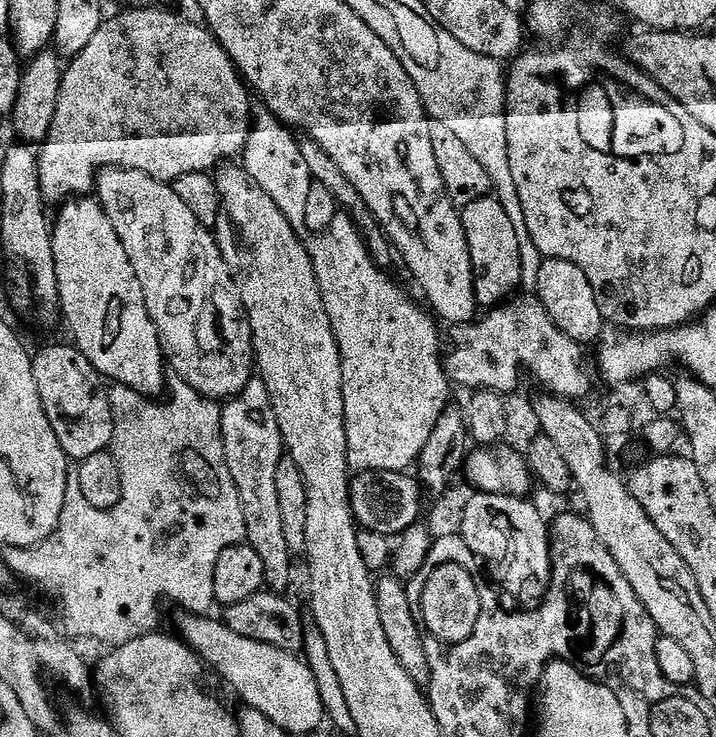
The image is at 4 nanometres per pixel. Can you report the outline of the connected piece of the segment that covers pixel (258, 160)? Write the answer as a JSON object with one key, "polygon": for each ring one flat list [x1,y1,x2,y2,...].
{"polygon":[[260,110,255,113,252,121,252,133,248,139,248,147,244,150,242,163,248,167,248,172,256,187,279,206,285,214,291,213,291,208,301,207,302,198,311,196,314,187,312,171,304,157,304,149,298,143,293,129,283,124,274,113]]}

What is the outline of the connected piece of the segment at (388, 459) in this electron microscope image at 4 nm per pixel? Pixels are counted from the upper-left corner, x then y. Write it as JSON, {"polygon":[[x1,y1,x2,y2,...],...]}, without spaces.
{"polygon":[[351,222,335,228,331,229,332,236,321,242,314,263,318,280,324,280,324,268,328,268,328,297,324,299,324,305,340,347,344,371,348,467,360,472,404,472,419,456,421,459,425,455,434,439,432,431,448,404,450,381,442,356,436,353,440,340,428,321,429,313,419,312,412,305,411,298,396,288,395,282,388,277,389,273,369,256,360,229]]}

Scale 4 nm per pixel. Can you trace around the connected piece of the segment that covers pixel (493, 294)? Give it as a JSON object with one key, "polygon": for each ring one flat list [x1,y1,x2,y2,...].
{"polygon":[[495,198,474,200,465,208,468,209,463,209,462,215,472,260,478,260,479,270,482,270,482,276,476,276,477,301,487,302,494,298,503,305,517,295,516,287,524,280,524,252,520,249,521,229,510,222,510,214,502,210,500,201]]}

